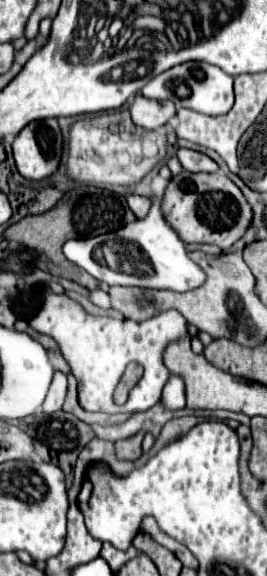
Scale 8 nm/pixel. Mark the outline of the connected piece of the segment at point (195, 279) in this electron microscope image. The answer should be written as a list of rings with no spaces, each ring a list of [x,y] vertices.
[[[153,201],[153,207],[145,219],[135,219],[129,225],[97,237],[69,239],[63,245],[63,253],[69,261],[107,285],[139,285],[145,289],[187,291],[203,285],[205,277],[205,273],[187,257],[181,237],[163,219],[157,201]]]

